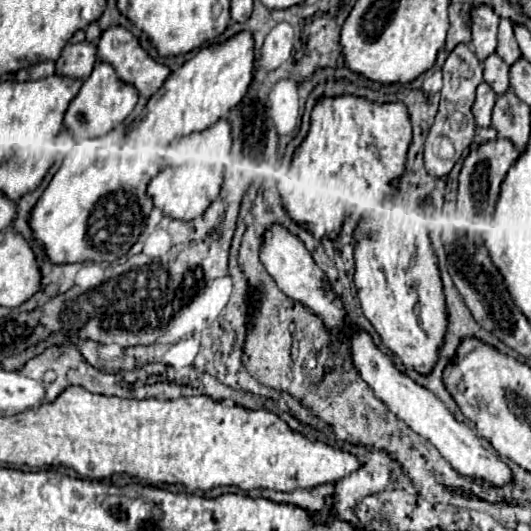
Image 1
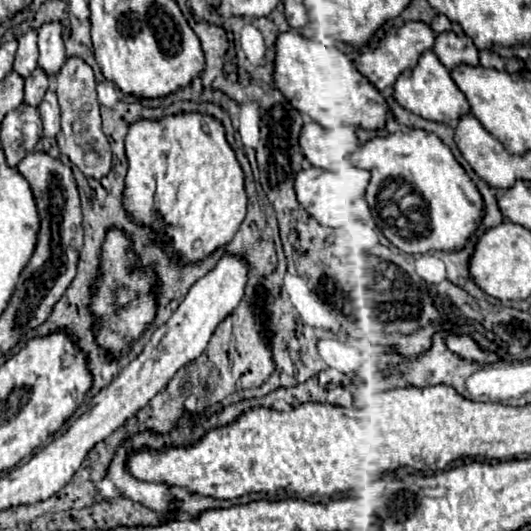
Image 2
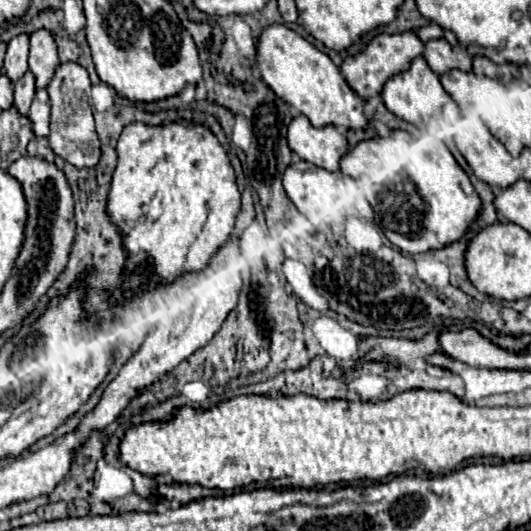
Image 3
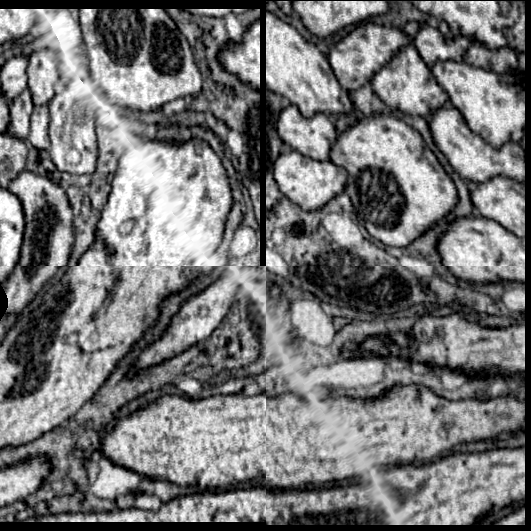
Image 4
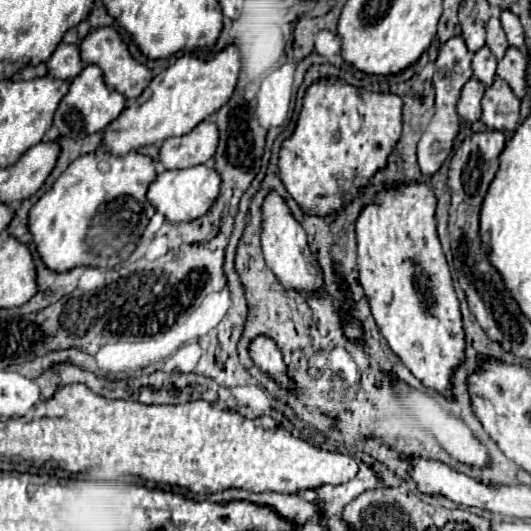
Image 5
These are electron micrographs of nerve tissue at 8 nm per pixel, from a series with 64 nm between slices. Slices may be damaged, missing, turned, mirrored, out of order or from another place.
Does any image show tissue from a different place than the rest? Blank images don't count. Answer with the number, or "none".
none

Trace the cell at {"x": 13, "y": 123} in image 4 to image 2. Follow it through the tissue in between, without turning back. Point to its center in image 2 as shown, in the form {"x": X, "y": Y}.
{"x": 35, "y": 87}

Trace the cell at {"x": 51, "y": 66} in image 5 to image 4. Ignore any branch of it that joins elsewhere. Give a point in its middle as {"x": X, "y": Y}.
{"x": 431, "y": 44}

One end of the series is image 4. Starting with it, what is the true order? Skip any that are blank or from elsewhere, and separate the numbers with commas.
4, 3, 2, 1, 5

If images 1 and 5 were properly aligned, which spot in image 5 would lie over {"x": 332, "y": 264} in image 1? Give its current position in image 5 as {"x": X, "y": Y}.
{"x": 339, "y": 265}

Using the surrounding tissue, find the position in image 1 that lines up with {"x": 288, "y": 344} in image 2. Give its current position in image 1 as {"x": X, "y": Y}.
{"x": 235, "y": 336}

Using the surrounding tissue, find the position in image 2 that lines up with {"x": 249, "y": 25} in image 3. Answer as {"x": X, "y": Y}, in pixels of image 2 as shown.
{"x": 254, "y": 29}

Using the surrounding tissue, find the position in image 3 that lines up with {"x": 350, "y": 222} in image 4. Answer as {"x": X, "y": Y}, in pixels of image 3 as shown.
{"x": 365, "y": 224}

